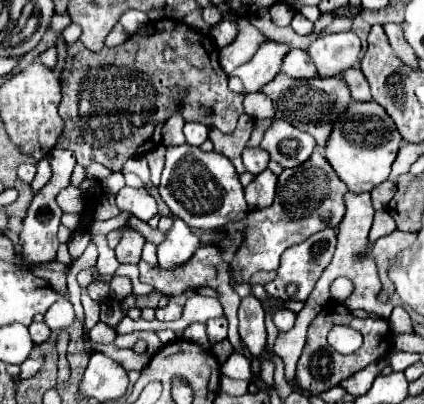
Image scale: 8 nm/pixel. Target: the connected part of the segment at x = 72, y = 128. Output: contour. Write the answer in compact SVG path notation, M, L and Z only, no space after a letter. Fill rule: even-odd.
M166 17L144 25L134 35L130 35L120 47L114 49L104 47L102 51L92 53L80 41L68 45L60 87L62 101L58 105L58 113L66 121L66 127L56 147L70 149L76 155L78 163L84 167L88 167L92 161L98 161L110 171L122 171L122 165L130 157L144 155L162 143L162 127L166 119L172 113L176 113L178 101L186 91L188 95L184 97L182 109L186 121L206 123L208 127L218 127L222 133L232 133L236 129L238 117L244 113L242 95L232 93L228 89L228 75L220 69L218 49L212 45L212 41L196 29ZM106 149L114 149L118 157L110 161L106 157Z

